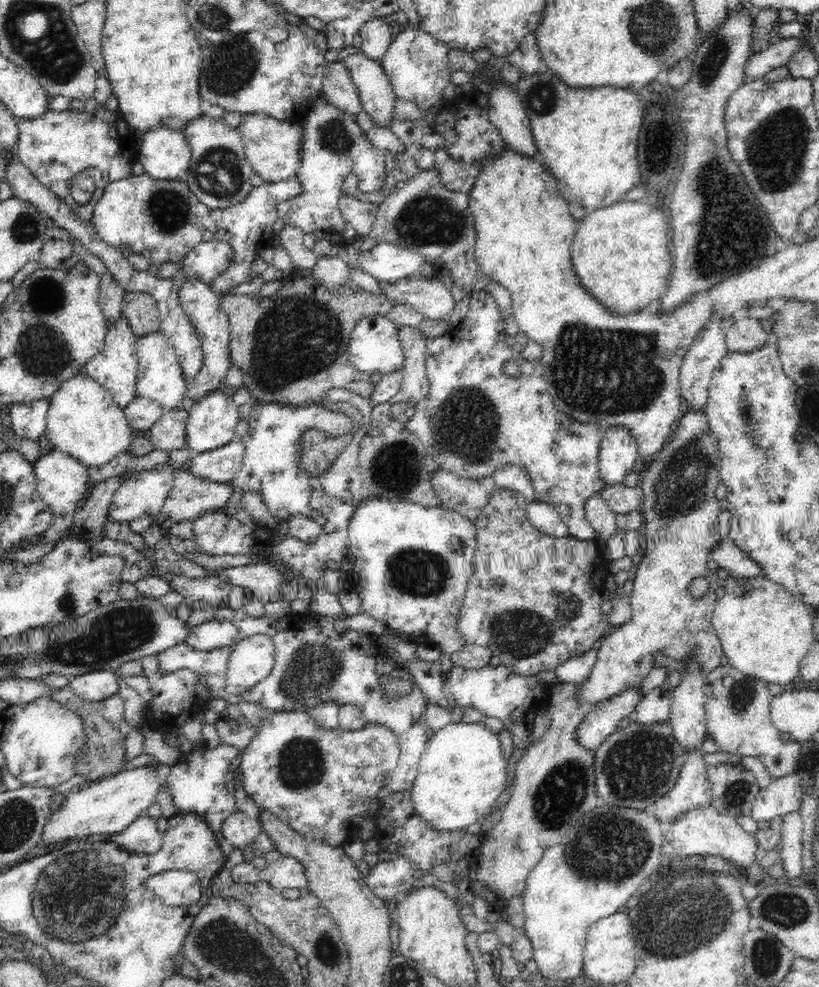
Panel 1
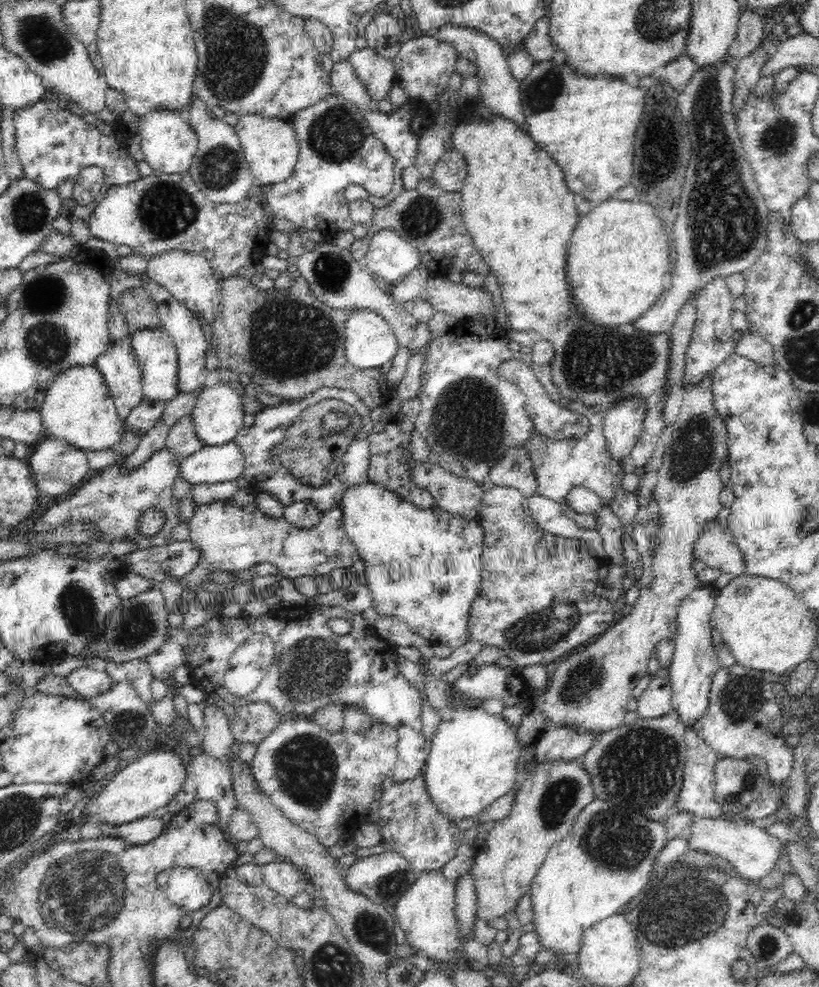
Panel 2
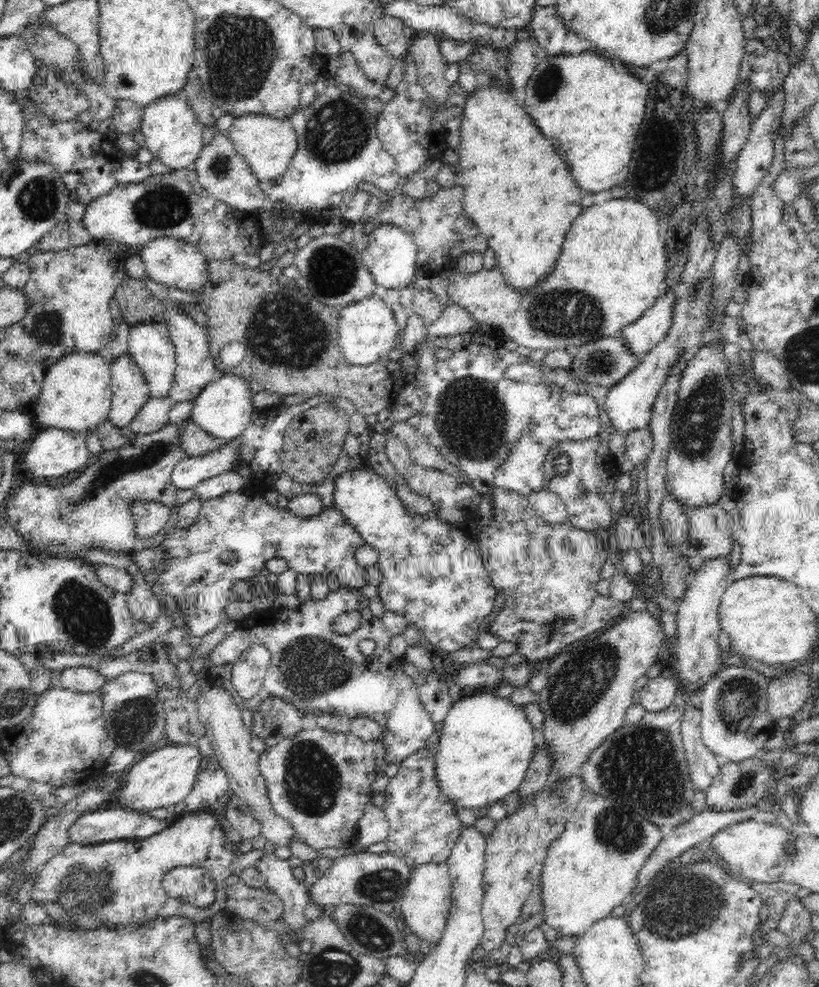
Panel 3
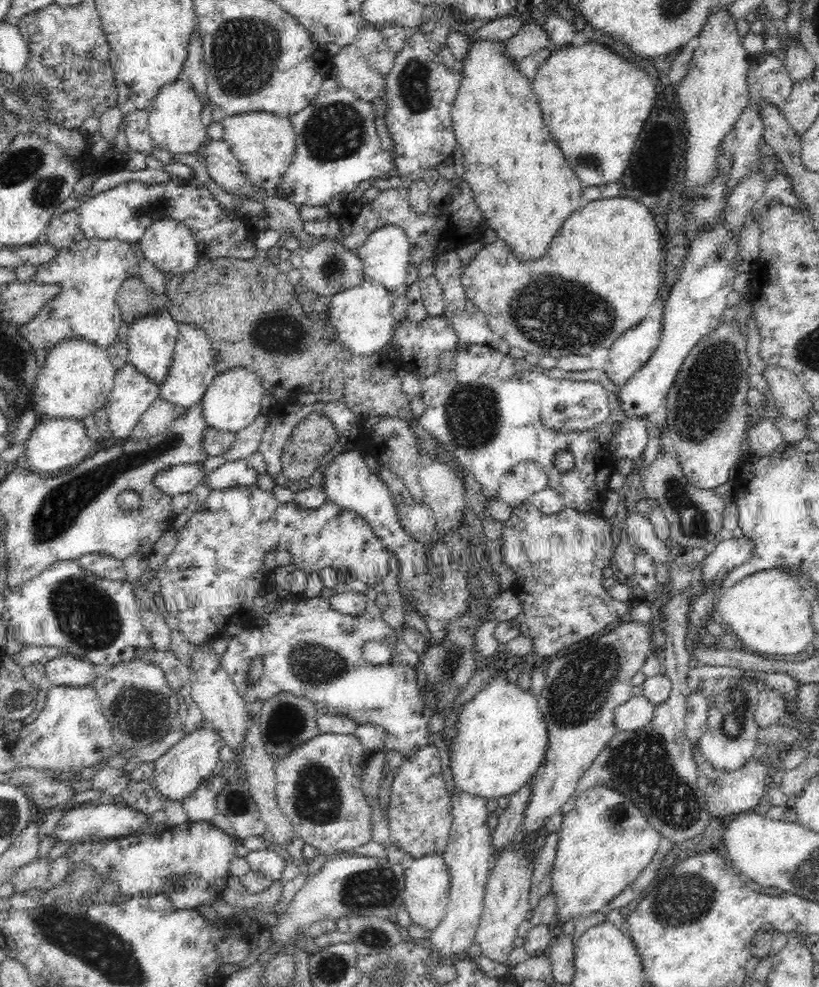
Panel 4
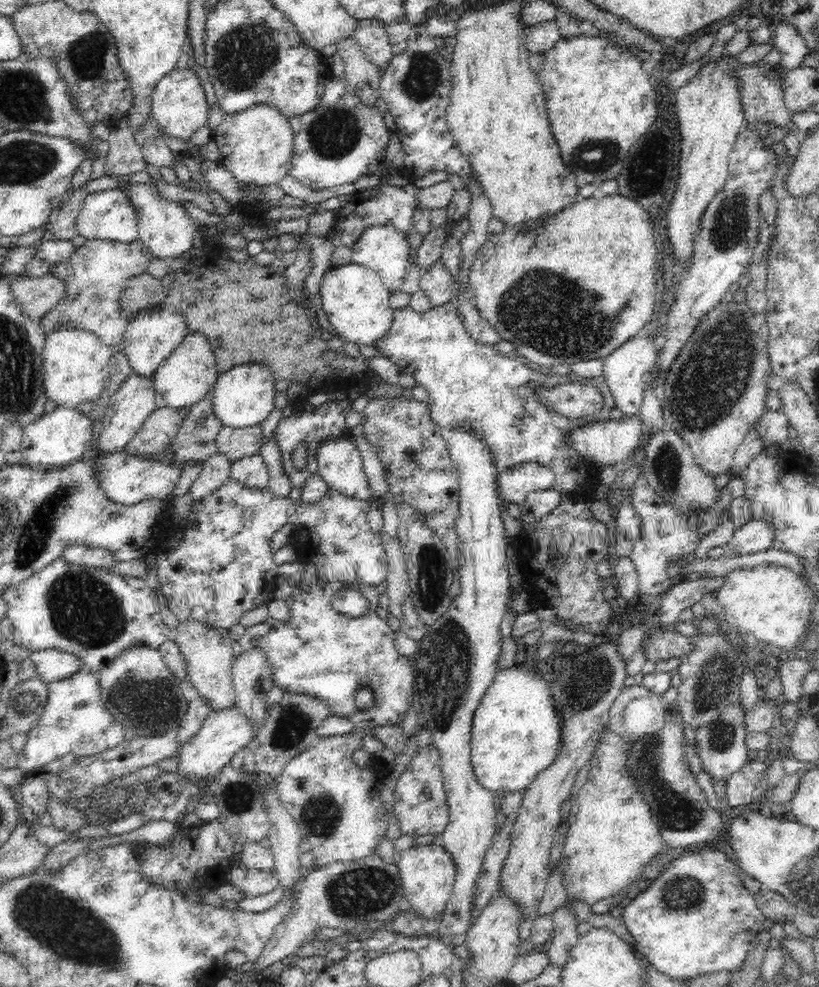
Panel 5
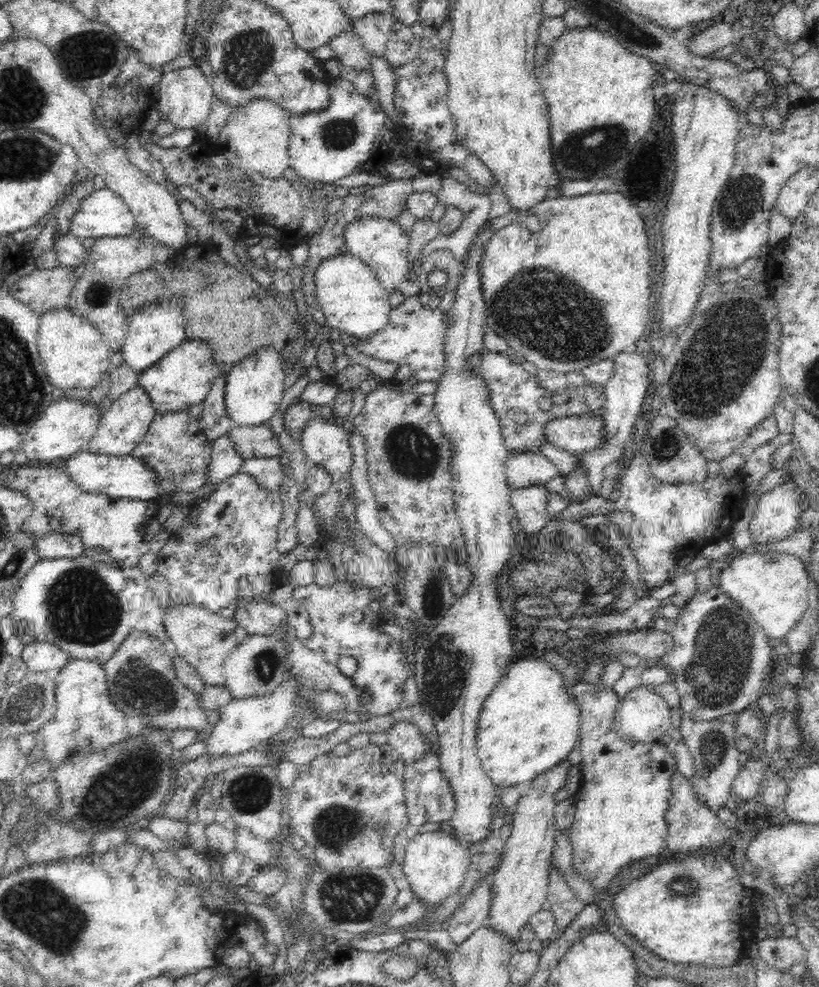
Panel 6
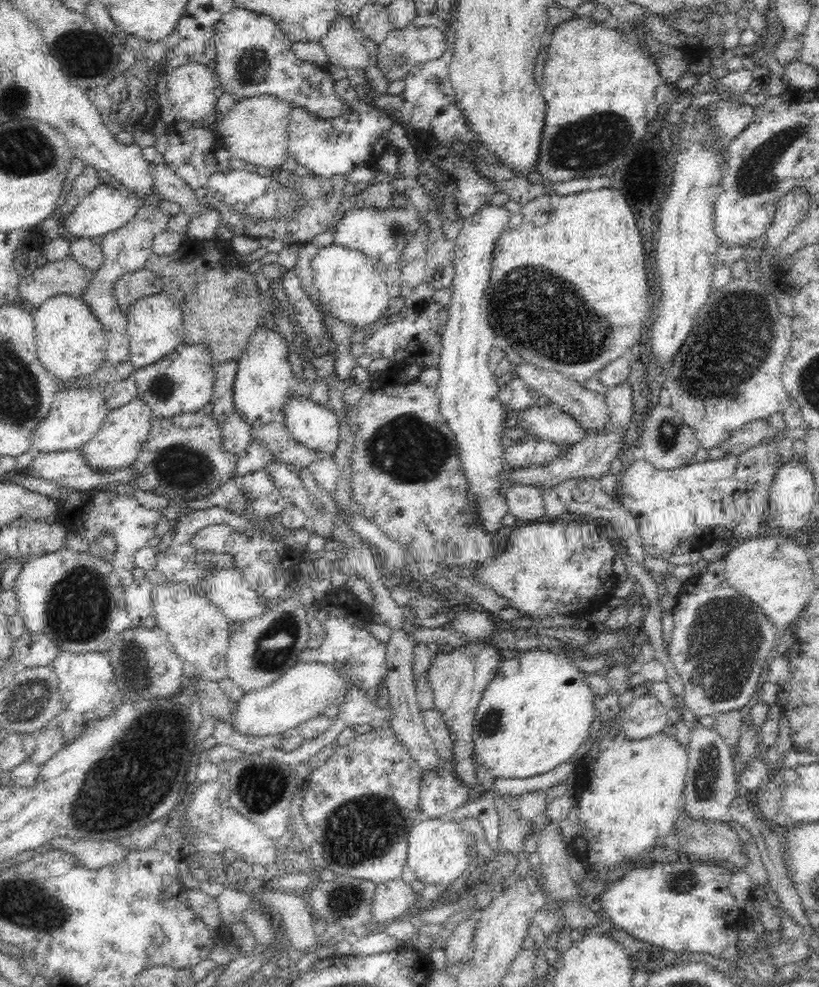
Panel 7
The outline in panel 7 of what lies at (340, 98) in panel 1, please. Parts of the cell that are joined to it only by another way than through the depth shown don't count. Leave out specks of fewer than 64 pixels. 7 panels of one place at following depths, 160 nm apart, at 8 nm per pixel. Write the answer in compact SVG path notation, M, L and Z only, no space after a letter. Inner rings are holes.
M340 14L319 44L326 51L330 65L346 70L365 70L371 63L368 51L364 50L363 40L354 19Z

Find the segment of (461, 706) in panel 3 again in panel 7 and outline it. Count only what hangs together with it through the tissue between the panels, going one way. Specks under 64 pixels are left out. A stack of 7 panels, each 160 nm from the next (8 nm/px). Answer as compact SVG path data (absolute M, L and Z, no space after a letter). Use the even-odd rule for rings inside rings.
M530 649L527 651L519 651L516 656L510 659L502 658L497 664L497 671L495 672L494 678L488 683L483 697L480 699L479 705L477 706L473 730L474 751L478 753L479 761L485 766L490 775L494 776L496 779L525 779L547 773L553 770L553 768L556 768L559 764L571 760L572 756L578 752L580 744L587 740L588 730L590 730L590 726L592 726L592 722L594 722L594 718L596 718L596 707L594 707L595 693L586 682L584 673L584 671L576 667L573 660L570 660L563 651Z

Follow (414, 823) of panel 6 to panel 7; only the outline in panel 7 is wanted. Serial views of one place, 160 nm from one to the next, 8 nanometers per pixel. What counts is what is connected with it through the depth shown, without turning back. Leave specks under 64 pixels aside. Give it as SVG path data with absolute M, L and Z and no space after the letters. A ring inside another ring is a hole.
M444 768L423 772L420 802L418 802L422 818L449 816L469 799L468 787Z

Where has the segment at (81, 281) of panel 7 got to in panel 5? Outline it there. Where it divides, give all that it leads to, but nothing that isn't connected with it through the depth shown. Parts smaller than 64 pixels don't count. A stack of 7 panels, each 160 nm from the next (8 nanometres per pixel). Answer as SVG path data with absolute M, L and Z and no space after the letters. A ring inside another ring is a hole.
M52 273L31 277L26 274L12 280L14 303L22 313L40 319L60 302L66 293L66 283Z

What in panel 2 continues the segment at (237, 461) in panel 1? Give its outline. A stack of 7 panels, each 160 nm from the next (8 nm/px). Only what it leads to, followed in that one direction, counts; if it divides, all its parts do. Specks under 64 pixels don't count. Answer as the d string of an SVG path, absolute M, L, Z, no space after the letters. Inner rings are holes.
M230 441L222 446L204 446L179 461L179 477L191 485L236 481L245 460L240 447Z

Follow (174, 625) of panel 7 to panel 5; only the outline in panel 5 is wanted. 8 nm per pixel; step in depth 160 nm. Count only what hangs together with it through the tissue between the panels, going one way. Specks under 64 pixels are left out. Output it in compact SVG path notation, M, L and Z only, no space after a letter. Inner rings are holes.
M202 623L180 624L173 631L173 639L179 645L186 661L186 673L195 684L199 696L210 703L210 709L219 711L223 708L236 707L236 693L230 674L230 665L234 656L229 630L209 629Z

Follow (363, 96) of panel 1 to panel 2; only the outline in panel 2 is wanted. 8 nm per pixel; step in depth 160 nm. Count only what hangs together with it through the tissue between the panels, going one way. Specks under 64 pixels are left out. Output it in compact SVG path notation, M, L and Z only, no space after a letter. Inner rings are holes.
M369 48L356 49L349 56L358 79L366 87L366 92L370 93L372 102L369 110L377 110L377 102L387 98L392 86L396 83L397 75L393 60L386 58L376 50Z

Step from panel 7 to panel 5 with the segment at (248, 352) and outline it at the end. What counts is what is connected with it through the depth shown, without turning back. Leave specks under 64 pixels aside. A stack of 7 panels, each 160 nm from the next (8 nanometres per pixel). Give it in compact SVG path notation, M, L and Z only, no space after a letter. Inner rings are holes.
M244 363L220 373L210 391L212 393L212 409L214 409L214 414L220 424L223 427L231 426L233 429L260 425L260 422L266 420L275 408L277 392L274 390L274 384L276 381L274 373L264 363Z

